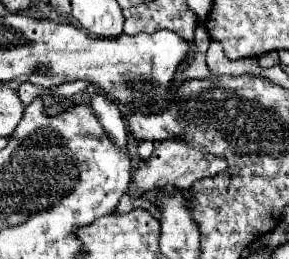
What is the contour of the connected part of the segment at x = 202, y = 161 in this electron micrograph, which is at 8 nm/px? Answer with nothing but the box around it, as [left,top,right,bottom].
[127,140,227,198]

